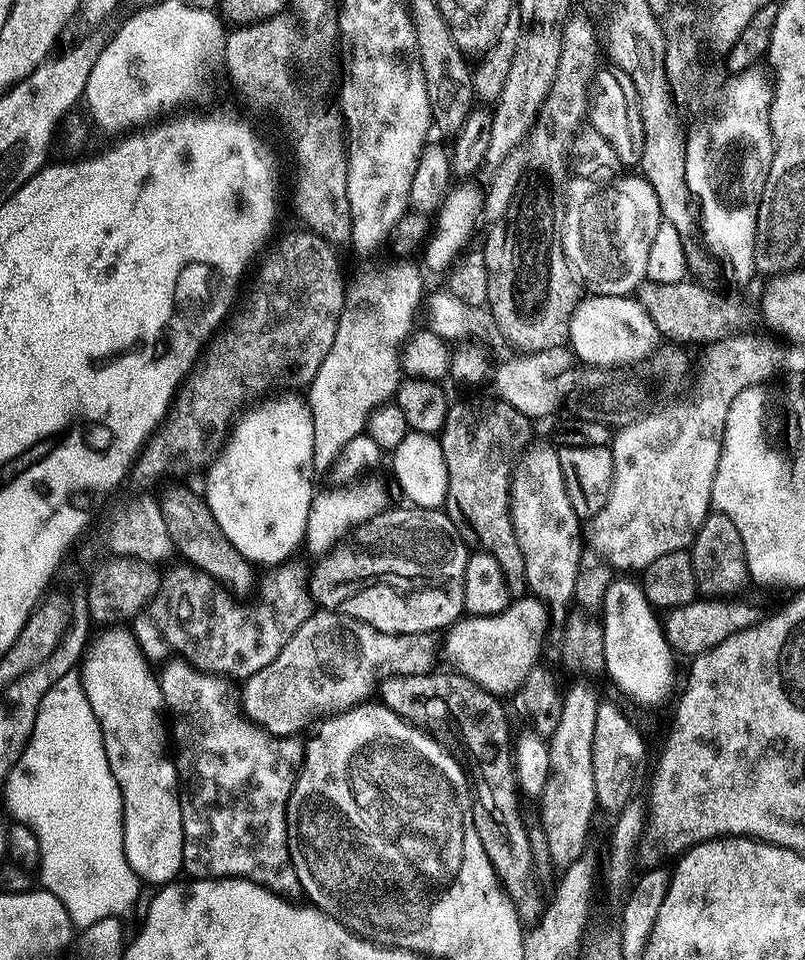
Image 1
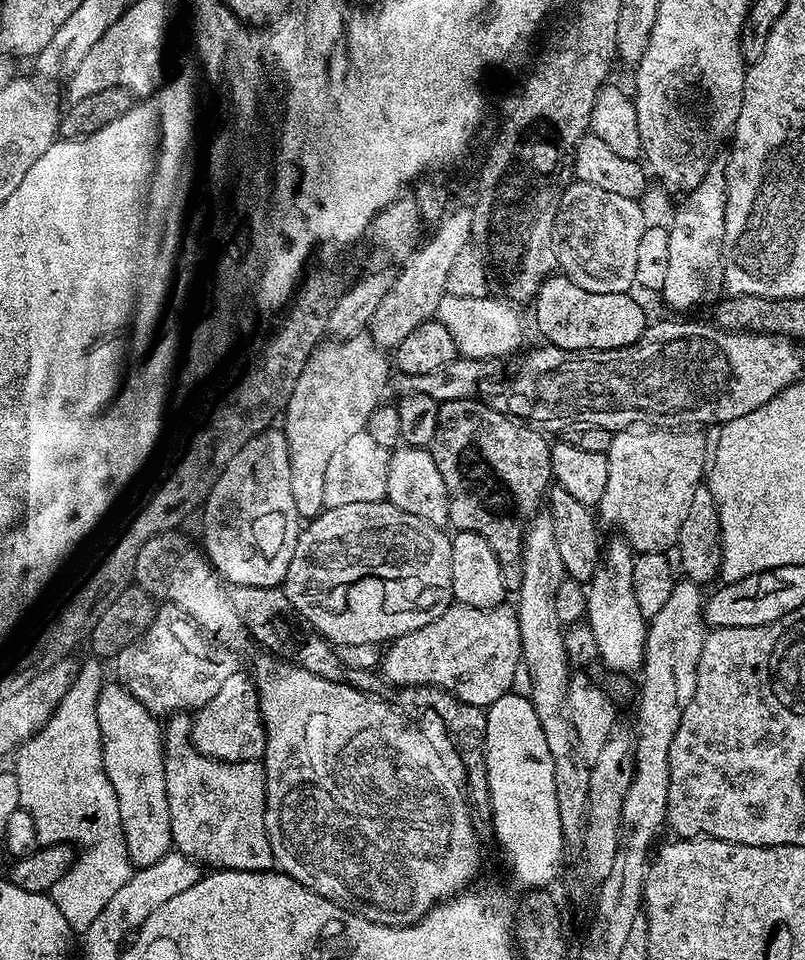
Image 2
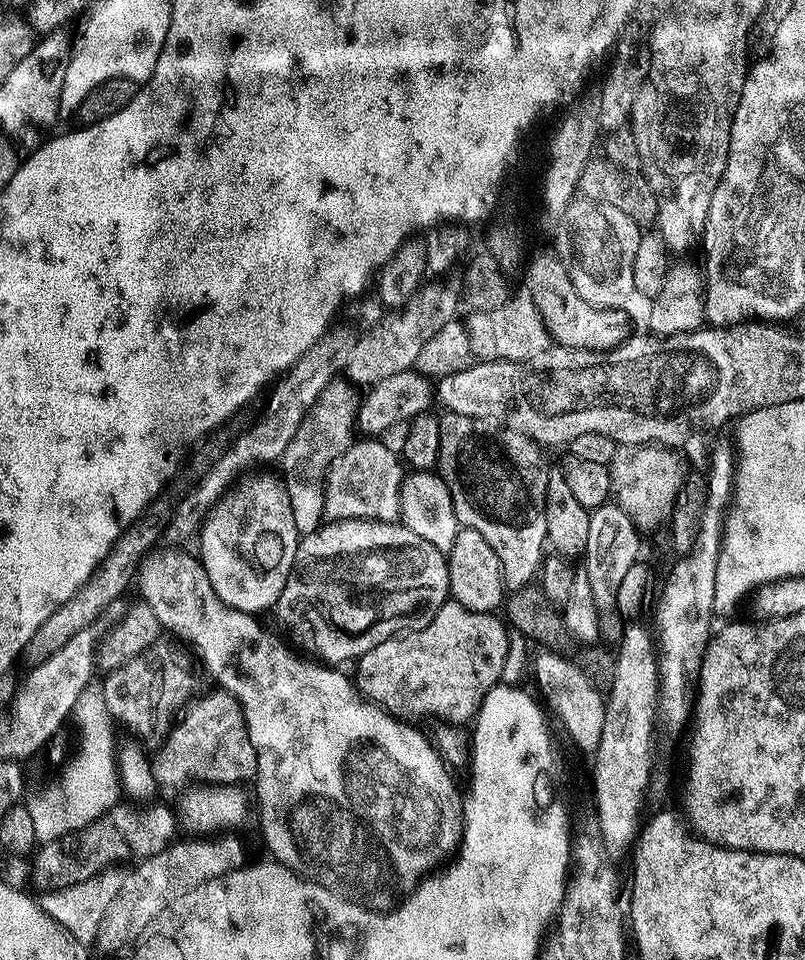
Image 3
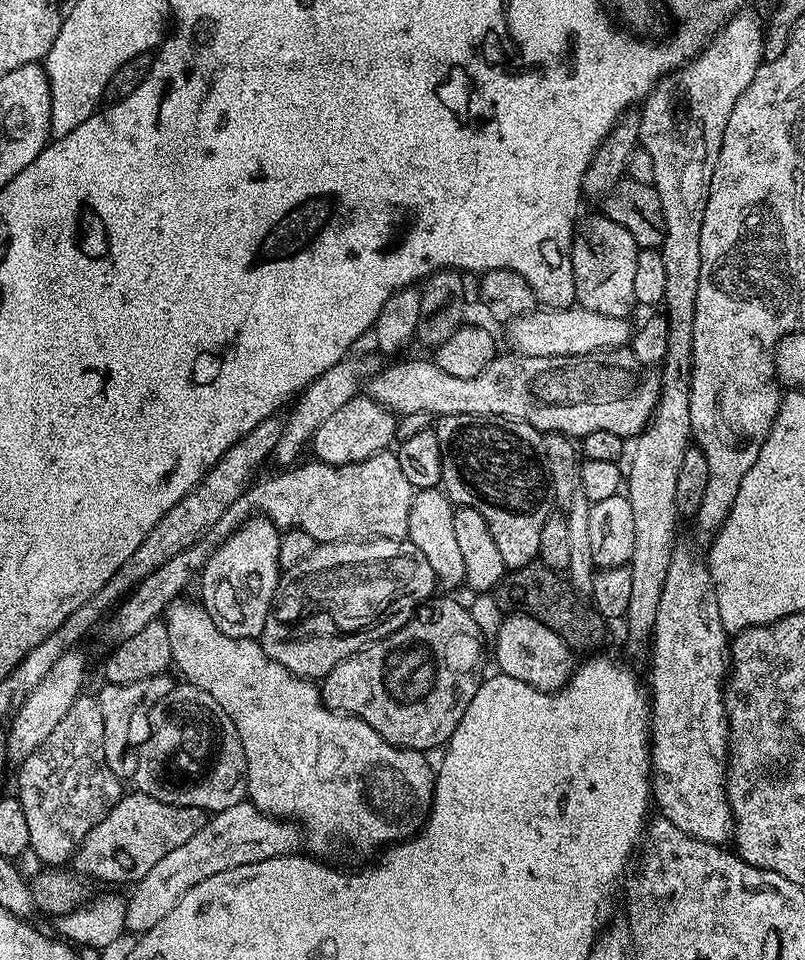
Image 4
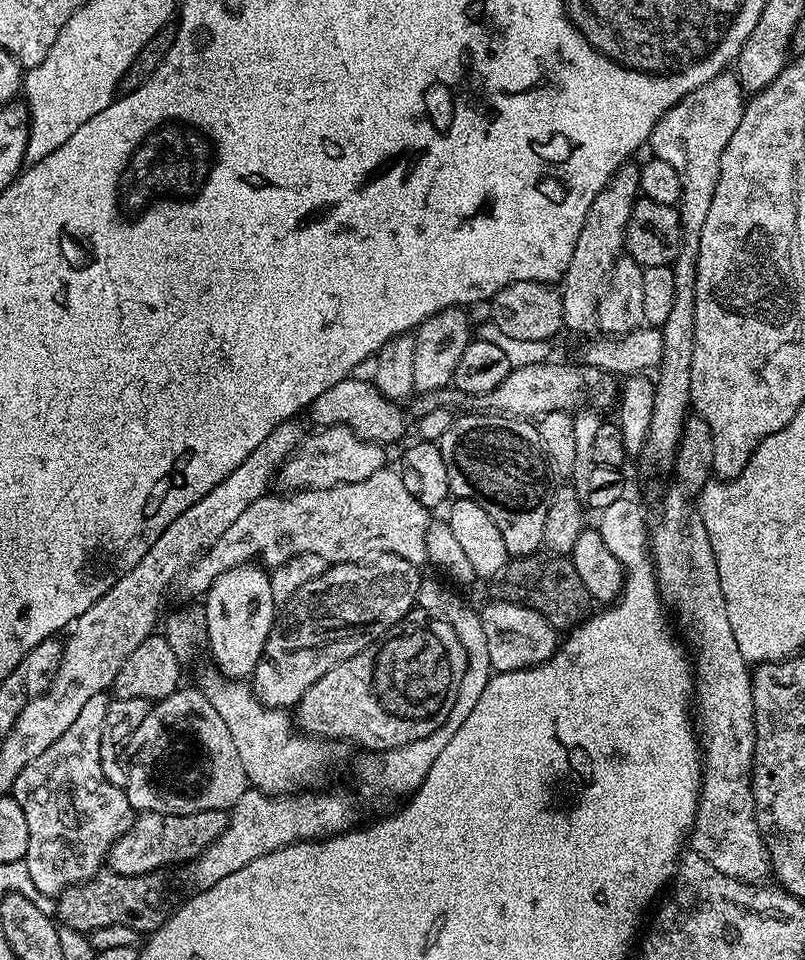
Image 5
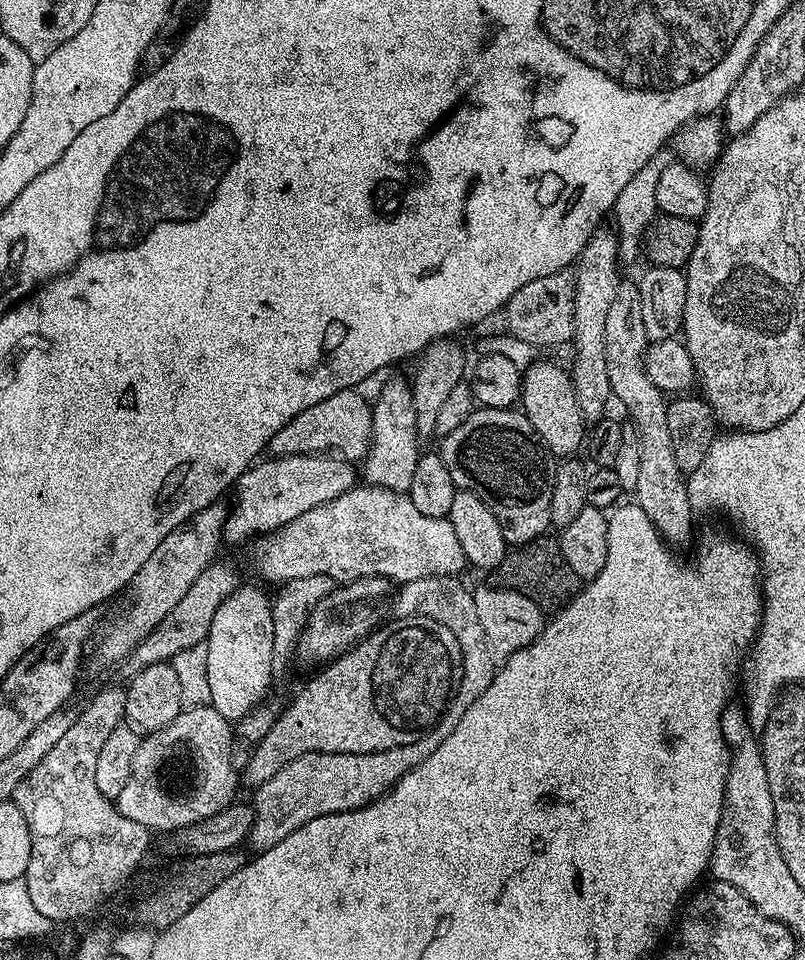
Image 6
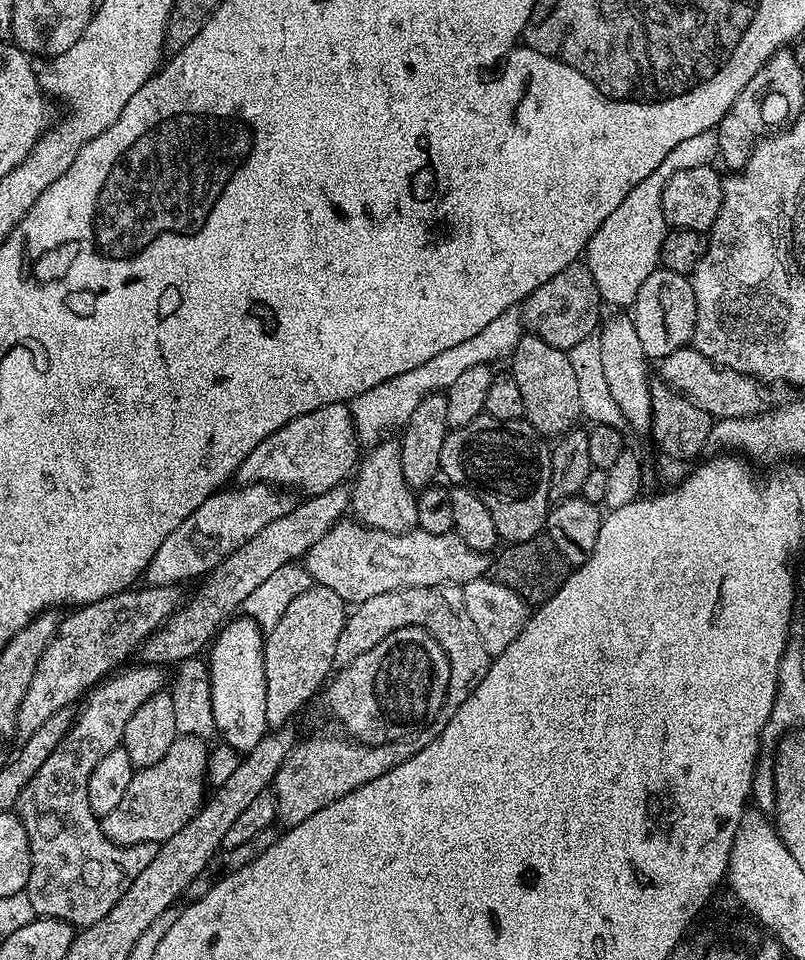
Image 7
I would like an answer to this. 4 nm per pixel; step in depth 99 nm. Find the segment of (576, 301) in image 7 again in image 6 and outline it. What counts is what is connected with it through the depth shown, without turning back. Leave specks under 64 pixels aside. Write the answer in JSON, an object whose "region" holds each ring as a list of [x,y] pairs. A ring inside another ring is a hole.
{"region":[[[565,270],[526,282],[502,309],[508,323],[507,335],[532,343],[539,350],[552,348],[555,344],[567,345],[574,330],[575,276],[575,271]]]}

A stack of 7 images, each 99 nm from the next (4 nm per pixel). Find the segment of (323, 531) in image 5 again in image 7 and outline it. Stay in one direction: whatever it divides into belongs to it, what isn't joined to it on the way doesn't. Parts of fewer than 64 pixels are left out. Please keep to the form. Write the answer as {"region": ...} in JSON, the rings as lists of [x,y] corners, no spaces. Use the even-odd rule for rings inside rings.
{"region":[[[352,518],[339,520],[335,526],[304,555],[304,569],[319,587],[334,590],[338,598],[344,600],[345,605],[355,606],[366,602],[366,598],[374,598],[374,594],[386,594],[403,588],[425,588],[439,584],[458,584],[463,586],[471,580],[478,580],[488,576],[490,563],[489,553],[470,550],[462,538],[452,532],[446,534],[426,534],[419,530],[410,532],[379,532],[377,528],[366,528]]]}

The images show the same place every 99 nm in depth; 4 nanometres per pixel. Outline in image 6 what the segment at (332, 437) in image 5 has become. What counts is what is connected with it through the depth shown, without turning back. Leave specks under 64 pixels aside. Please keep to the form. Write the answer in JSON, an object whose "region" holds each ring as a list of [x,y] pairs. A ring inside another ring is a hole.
{"region":[[[335,454],[267,459],[253,464],[236,480],[236,501],[230,504],[224,523],[223,539],[227,543],[229,540],[232,544],[240,544],[251,536],[271,534],[298,518],[298,514],[306,514],[306,510],[314,510],[314,506],[322,506],[322,502],[330,502],[358,484],[357,469],[355,472],[349,461]]]}

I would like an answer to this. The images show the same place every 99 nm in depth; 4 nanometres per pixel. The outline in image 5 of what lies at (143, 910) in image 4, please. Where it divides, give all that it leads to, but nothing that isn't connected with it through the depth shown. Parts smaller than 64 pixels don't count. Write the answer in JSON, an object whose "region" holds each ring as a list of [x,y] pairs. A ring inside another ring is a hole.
{"region":[[[249,787],[238,798],[230,809],[228,825],[202,854],[193,857],[183,865],[184,876],[193,884],[193,889],[209,888],[222,878],[226,878],[235,872],[243,872],[251,869],[263,856],[275,856],[278,850],[282,850],[291,844],[301,844],[304,840],[322,840],[325,836],[335,836],[341,830],[349,827],[348,819],[352,816],[352,800],[344,792],[316,792],[312,790],[297,790],[291,794],[269,794],[259,792],[257,788]]]}

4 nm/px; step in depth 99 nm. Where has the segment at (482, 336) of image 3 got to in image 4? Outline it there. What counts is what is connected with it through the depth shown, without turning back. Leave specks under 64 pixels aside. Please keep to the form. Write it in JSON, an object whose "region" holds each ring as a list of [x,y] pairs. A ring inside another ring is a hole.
{"region":[[[581,306],[533,310],[507,325],[508,340],[512,343],[511,351],[521,356],[589,356],[591,352],[623,349],[634,335],[634,324],[631,322],[628,318],[606,317]]]}

